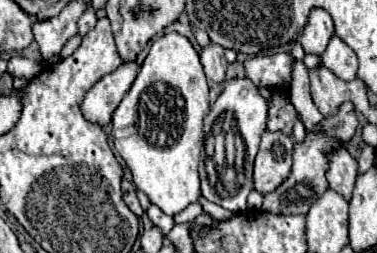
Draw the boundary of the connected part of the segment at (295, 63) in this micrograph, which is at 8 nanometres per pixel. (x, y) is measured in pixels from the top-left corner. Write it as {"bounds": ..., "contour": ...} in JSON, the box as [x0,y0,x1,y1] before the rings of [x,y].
{"bounds":[288,60,324,126],"contour":[[[292,60],[292,82],[288,94],[290,100],[294,102],[296,112],[302,116],[304,126],[314,126],[314,122],[320,122],[324,118],[312,102],[310,88],[308,88],[308,68],[302,60]]]}

